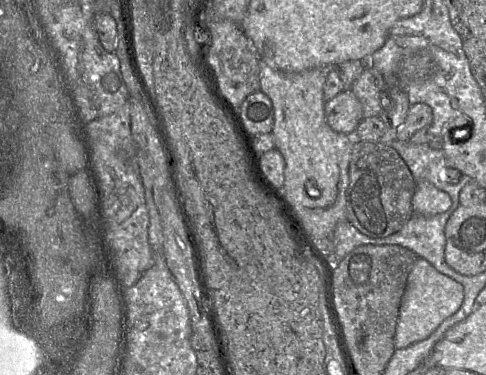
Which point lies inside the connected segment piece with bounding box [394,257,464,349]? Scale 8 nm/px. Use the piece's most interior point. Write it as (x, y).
(430, 297)

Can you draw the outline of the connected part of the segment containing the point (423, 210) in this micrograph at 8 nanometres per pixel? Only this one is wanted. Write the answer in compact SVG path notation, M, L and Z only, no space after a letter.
M429 181L416 183L412 199L413 211L424 216L433 216L447 211L452 205L450 195Z

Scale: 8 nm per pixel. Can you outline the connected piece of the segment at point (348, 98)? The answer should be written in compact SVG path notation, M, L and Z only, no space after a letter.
M343 90L324 105L325 119L329 127L341 134L353 135L364 119L360 101L351 90Z

